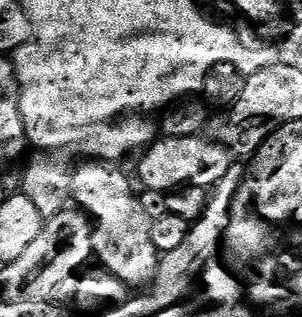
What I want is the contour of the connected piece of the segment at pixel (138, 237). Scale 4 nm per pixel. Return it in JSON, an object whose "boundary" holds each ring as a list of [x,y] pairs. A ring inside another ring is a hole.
{"boundary":[[[83,162],[83,165],[75,172],[75,177],[70,177],[69,188],[75,191],[75,200],[80,209],[86,212],[91,218],[95,233],[93,234],[94,255],[100,260],[102,267],[111,272],[121,282],[125,282],[128,289],[139,290],[151,283],[155,278],[155,272],[161,263],[161,254],[153,246],[151,237],[151,218],[142,208],[142,202],[137,192],[131,189],[127,176],[118,172],[118,167],[108,166],[103,162]]]}

